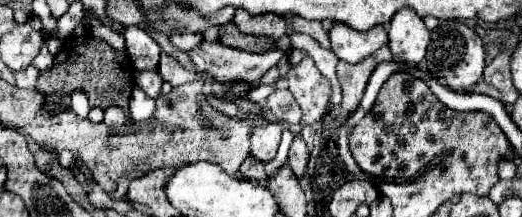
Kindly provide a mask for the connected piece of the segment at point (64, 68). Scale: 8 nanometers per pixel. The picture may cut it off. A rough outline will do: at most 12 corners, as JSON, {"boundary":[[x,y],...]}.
{"boundary":[[91,33],[69,37],[39,93],[83,89],[127,111],[133,65]]}

